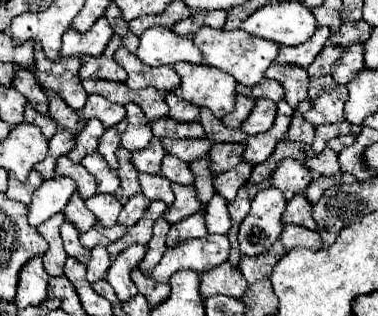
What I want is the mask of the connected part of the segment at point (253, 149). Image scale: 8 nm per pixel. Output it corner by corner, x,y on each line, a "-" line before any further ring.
280,101
274,125
262,135
248,137
248,145
242,153
242,161
250,163
250,165
264,163
270,157
270,153
274,151
276,143
282,139
282,135
286,135
286,127
290,125
290,115
292,115
292,107
286,105
286,101

